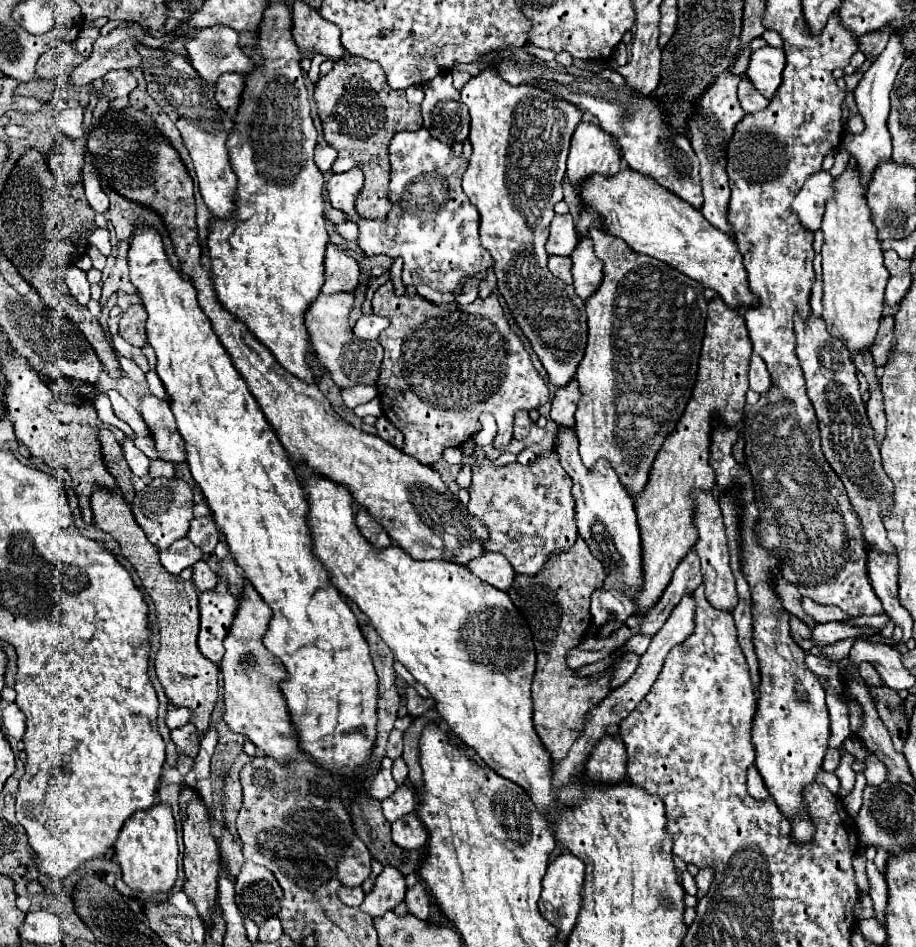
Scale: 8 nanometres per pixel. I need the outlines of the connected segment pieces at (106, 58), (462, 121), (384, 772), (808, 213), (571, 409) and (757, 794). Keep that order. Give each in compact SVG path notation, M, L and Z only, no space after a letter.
M133 24L131 28L115 28L107 36L99 36L93 44L91 56L71 72L71 84L85 86L109 70L139 66L141 56L137 46L143 44L141 38L145 36L151 34L141 24Z
M441 72L421 88L425 92L421 102L425 128L445 142L465 140L469 136L469 112L451 84L451 72Z
M381 768L381 770L377 772L377 776L375 776L375 780L373 780L371 786L369 786L369 794L371 794L375 800L385 800L385 798L389 796L389 792L395 790L395 788L397 788L397 782L393 780L391 770Z
M821 170L817 176L811 176L807 184L803 184L801 192L793 200L793 208L801 220L801 224L809 230L817 230L821 226L821 218L825 212L825 204L835 196L835 178Z
M573 380L567 388L557 388L551 400L551 420L563 428L575 428L575 412L579 406L581 394L579 384Z
M751 764L749 774L747 774L747 788L749 788L749 794L755 800L767 800L769 798L769 792L767 792L767 788L763 784L763 778L761 778L757 766L753 766L753 764Z

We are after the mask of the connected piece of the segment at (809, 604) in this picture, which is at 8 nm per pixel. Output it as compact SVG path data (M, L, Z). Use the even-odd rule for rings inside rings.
M803 598L801 606L803 606L803 612L807 616L811 616L815 622L821 622L821 624L831 622L831 620L845 620L847 618L847 614L841 612L837 606L819 606L811 598Z

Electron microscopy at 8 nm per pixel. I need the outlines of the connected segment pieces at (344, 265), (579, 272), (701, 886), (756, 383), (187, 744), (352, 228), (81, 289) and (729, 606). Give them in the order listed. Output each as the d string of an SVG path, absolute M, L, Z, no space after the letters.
M327 244L325 254L325 284L323 294L339 294L339 292L355 292L359 286L359 264L355 258L345 256L343 248L337 244Z
M581 238L571 254L573 260L573 286L579 298L587 300L599 286L603 278L603 262L593 254L593 240Z
M703 868L703 870L699 870L699 874L695 876L695 884L697 884L697 898L703 898L703 896L707 894L707 890L709 890L711 882L713 882L713 870L711 870L711 868Z
M757 354L751 356L749 384L751 384L751 390L755 390L755 392L759 392L759 394L767 394L767 392L773 388L771 374L769 374L767 366L763 364L763 360L761 360Z
M189 722L189 724L181 726L181 728L175 728L175 730L171 732L171 738L173 738L173 742L175 742L179 748L185 750L187 756L195 758L195 756L199 754L199 732L197 732L195 724Z
M355 222L337 224L337 232L339 232L339 236L343 236L347 242L357 242L357 238L359 238L359 228L357 228Z
M69 266L65 268L63 272L65 276L65 282L73 294L73 298L79 302L79 304L87 304L91 300L91 292L89 292L89 282L87 282L87 276L83 270L79 270L77 266Z
M697 490L693 492L697 506L695 506L695 526L699 532L697 548L699 548L699 558L701 558L701 574L703 574L703 584L705 584L705 598L709 604L717 610L735 610L737 604L737 590L735 590L735 578L729 568L729 550L727 550L727 536L725 536L725 526L723 526L723 514L719 508L719 500L715 500L713 492L703 492Z

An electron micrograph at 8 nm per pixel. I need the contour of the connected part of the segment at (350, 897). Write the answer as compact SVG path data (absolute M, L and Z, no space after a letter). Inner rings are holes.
M341 886L339 888L339 898L343 904L347 906L361 906L365 894L361 888L349 888L349 886Z

